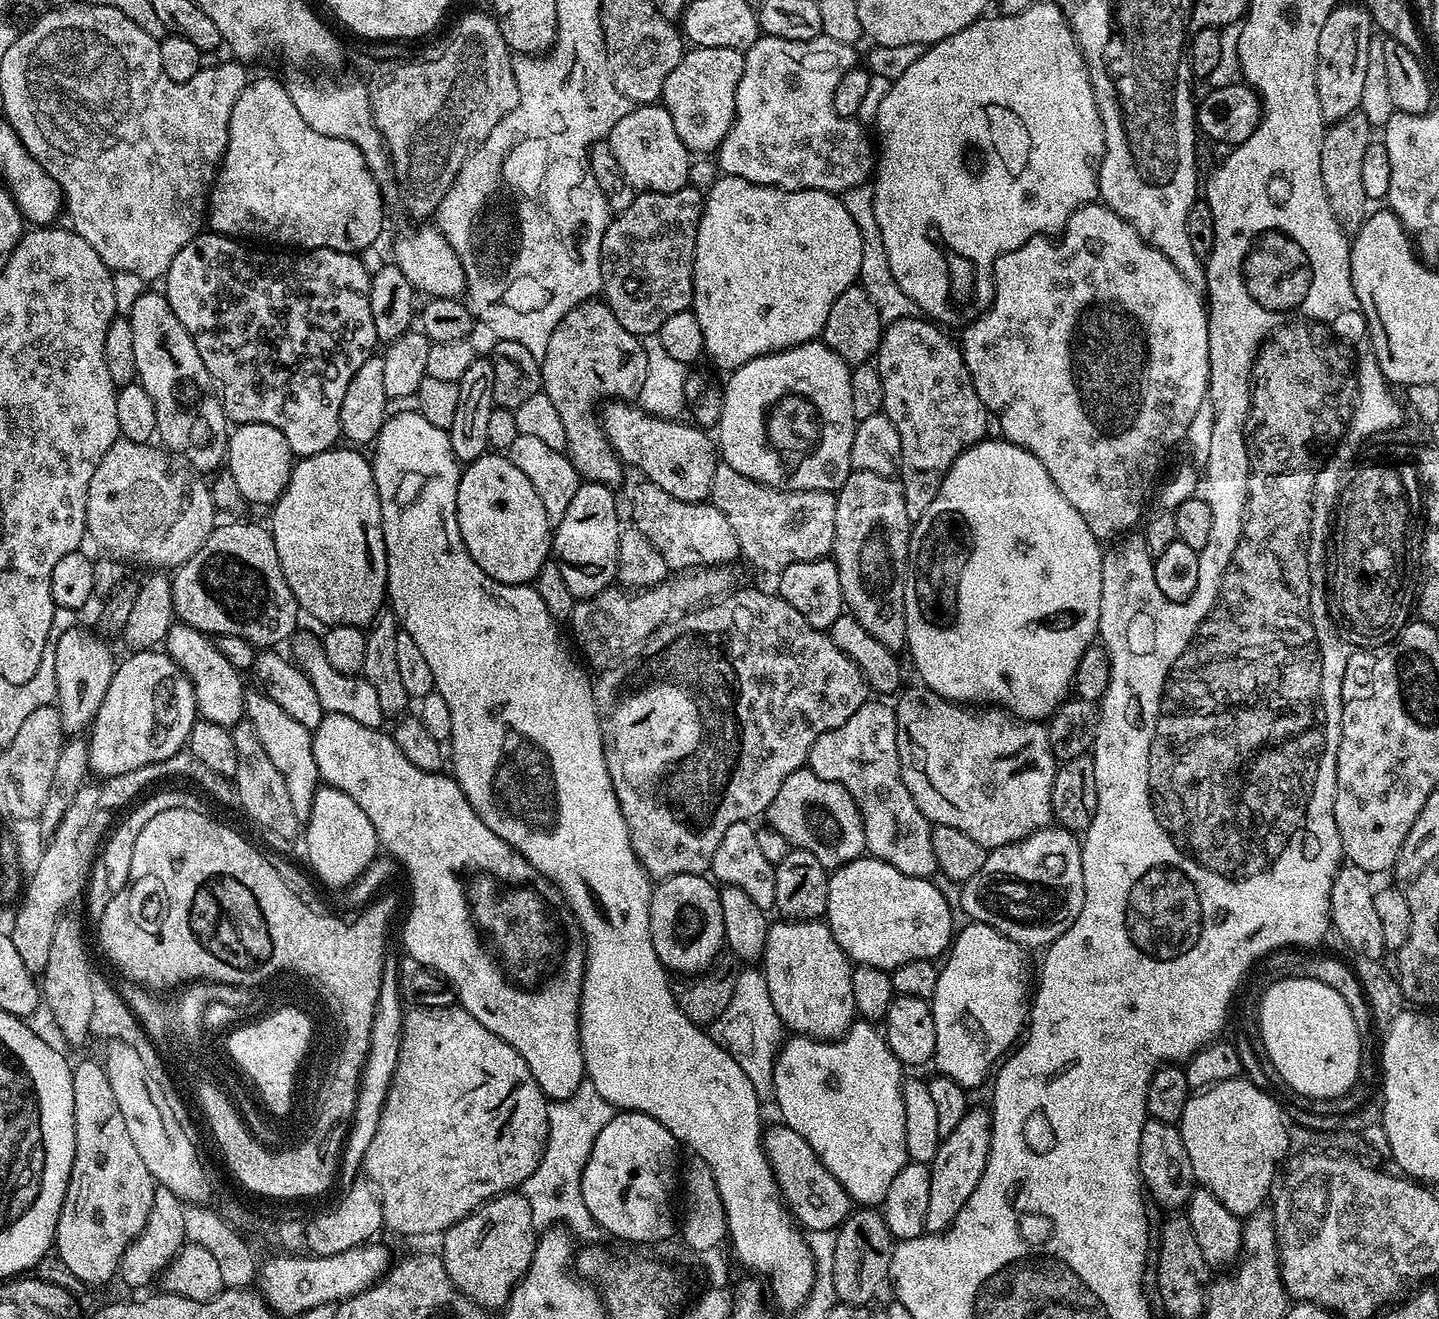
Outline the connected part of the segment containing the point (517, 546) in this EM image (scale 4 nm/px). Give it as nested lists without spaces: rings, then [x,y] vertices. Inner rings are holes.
[[[485,454],[477,458],[477,460],[469,460],[463,465],[458,490],[456,491],[456,517],[458,518],[458,530],[462,534],[462,542],[466,542],[466,550],[470,554],[470,558],[474,558],[474,562],[478,562],[478,566],[482,566],[482,570],[486,574],[490,574],[490,578],[494,578],[498,582],[503,584],[532,584],[538,570],[542,570],[542,566],[550,558],[552,532],[546,518],[546,509],[542,507],[538,494],[534,494],[534,486],[530,486],[530,478],[526,478],[526,474],[522,474],[522,470],[518,470],[518,466],[514,466],[514,462],[510,462],[507,455]]]

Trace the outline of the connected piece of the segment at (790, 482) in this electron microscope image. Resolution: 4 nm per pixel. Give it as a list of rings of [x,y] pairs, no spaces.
[[[822,342],[799,344],[793,348],[787,348],[784,352],[771,352],[769,356],[759,356],[750,362],[746,362],[740,368],[731,373],[732,376],[724,384],[724,407],[722,418],[718,425],[718,452],[723,463],[728,464],[738,474],[746,474],[746,478],[756,480],[760,484],[769,484],[771,488],[786,488],[790,492],[830,492],[837,493],[846,482],[846,478],[854,470],[850,458],[850,446],[854,446],[854,430],[857,420],[854,418],[854,409],[850,403],[850,378],[852,368],[834,350],[830,350]]]

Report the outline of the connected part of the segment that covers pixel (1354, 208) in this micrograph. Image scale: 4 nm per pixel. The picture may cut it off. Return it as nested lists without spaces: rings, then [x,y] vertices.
[[[1357,110],[1337,124],[1328,124],[1320,147],[1322,186],[1326,190],[1326,198],[1330,202],[1334,218],[1349,234],[1359,230],[1370,208],[1366,190],[1362,190],[1362,154],[1366,154],[1366,146],[1373,143],[1374,136],[1371,136],[1371,132],[1374,132],[1374,126],[1366,118],[1366,114]]]

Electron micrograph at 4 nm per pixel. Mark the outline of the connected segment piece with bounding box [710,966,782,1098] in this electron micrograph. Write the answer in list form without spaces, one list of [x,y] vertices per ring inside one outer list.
[[[748,966],[736,978],[736,993],[730,998],[730,1006],[722,1010],[719,1018],[710,1026],[710,1035],[742,1066],[746,1078],[754,1085],[754,1090],[762,1098],[772,1096],[774,1086],[774,1066],[782,1043],[782,1025],[774,1002],[770,1002],[770,986],[766,986],[763,971],[756,966]]]

